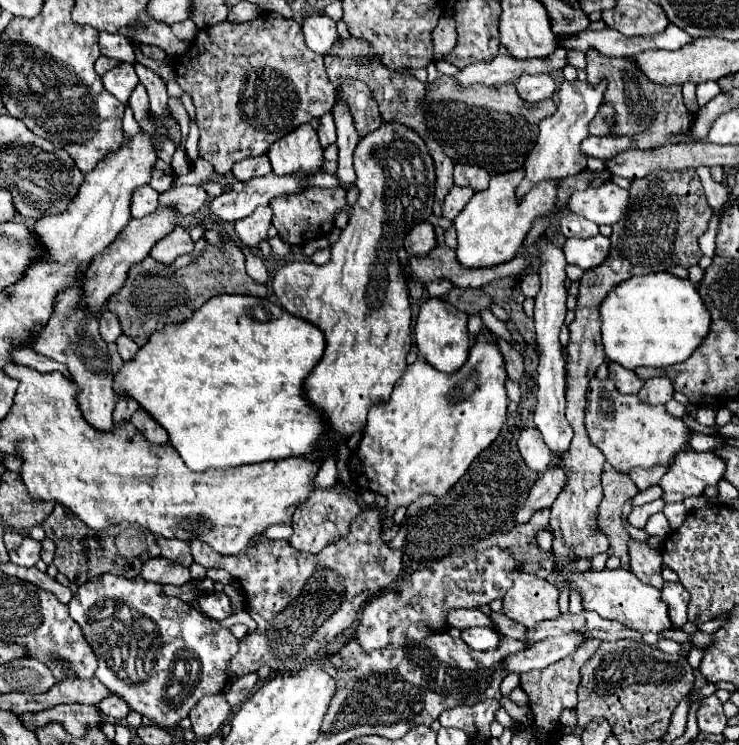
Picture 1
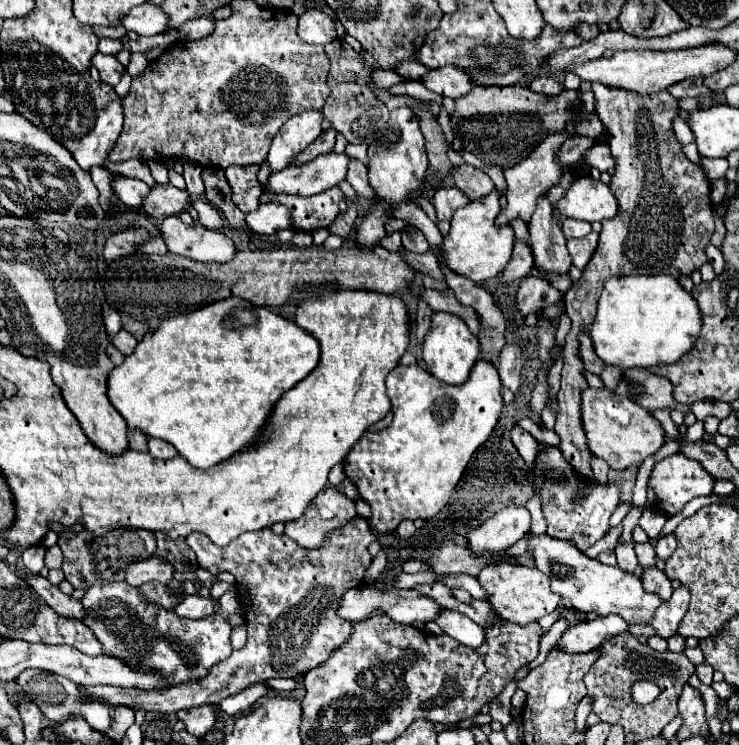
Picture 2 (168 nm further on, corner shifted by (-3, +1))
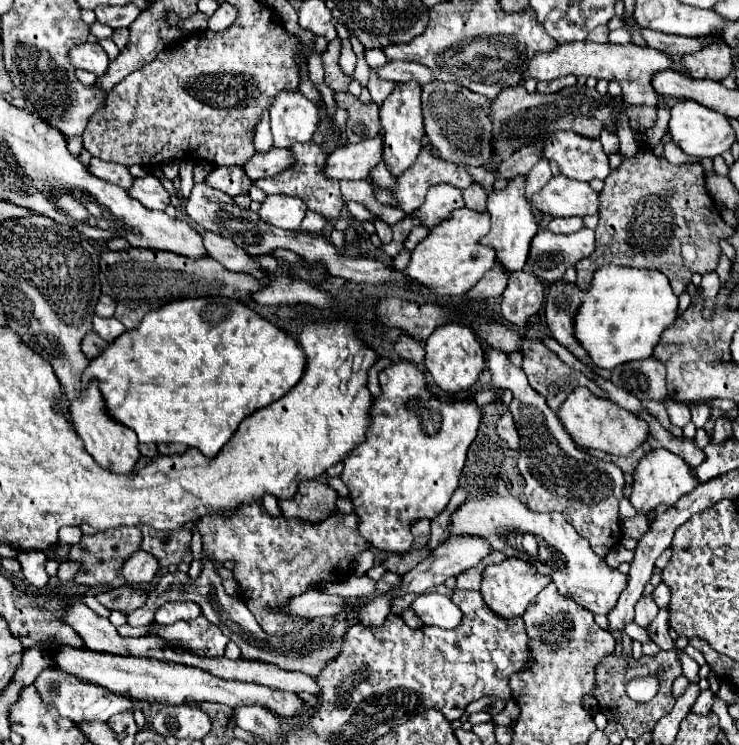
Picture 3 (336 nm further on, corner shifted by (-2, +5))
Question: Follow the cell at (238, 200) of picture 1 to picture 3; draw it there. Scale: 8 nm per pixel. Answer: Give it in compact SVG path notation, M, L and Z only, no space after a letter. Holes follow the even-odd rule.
M366 139L356 145L338 147L326 157L324 175L328 179L368 179L372 167L382 161L382 139Z

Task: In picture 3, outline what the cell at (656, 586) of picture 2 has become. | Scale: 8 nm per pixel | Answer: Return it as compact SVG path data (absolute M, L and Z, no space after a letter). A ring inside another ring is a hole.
M642 595L642 599L636 603L636 617L634 621L640 627L648 627L650 621L656 617L658 613L658 605L654 601L654 595Z

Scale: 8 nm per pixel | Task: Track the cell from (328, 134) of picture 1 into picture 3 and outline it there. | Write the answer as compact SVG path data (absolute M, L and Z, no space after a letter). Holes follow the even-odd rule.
M270 149L268 153L254 153L254 157L244 165L248 177L252 181L260 179L260 177L272 177L280 171L286 171L294 167L294 153L290 149Z

